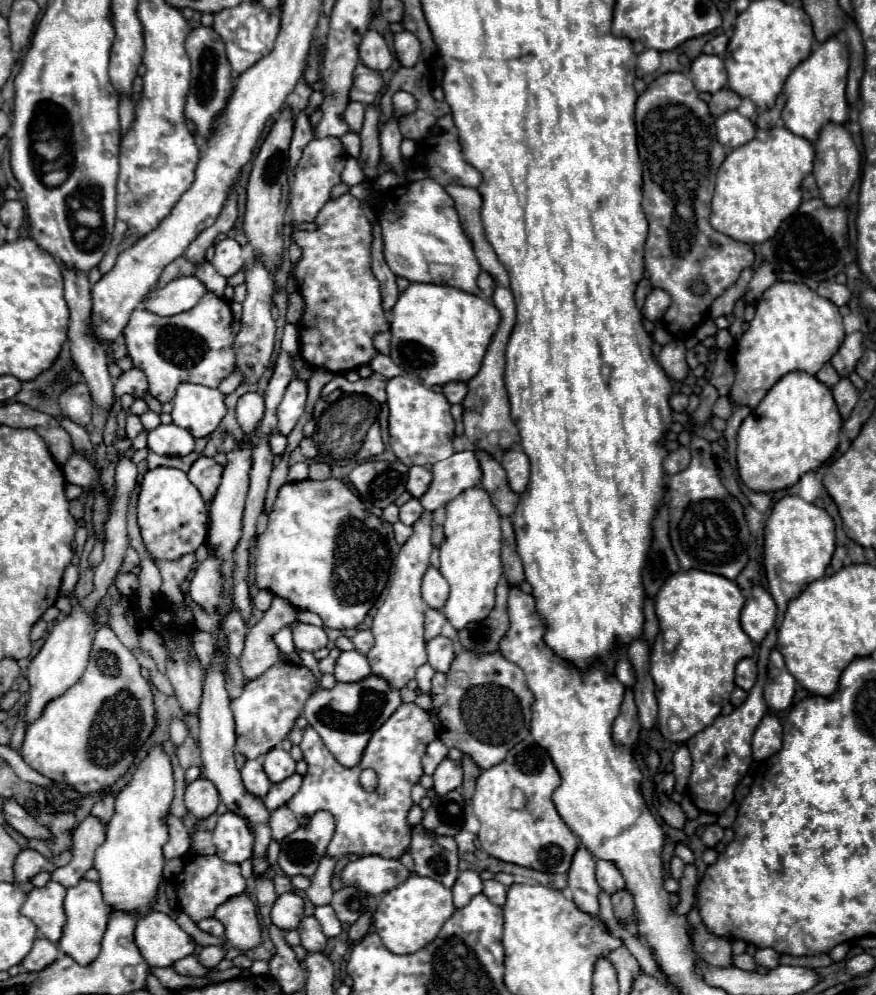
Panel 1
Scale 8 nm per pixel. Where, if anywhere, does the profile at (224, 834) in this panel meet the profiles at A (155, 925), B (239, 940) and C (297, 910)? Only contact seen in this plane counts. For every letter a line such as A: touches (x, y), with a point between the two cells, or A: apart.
A: apart
B: apart
C: apart

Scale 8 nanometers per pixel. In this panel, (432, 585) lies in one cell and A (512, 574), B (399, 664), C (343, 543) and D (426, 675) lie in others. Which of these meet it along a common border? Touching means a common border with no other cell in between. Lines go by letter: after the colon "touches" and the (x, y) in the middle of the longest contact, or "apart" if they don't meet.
A: apart
B: touches (420, 588)
C: apart
D: apart

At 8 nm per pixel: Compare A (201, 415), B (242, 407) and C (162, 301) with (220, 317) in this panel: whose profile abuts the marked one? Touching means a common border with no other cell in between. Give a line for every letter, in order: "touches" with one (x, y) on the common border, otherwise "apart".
A: touches (192, 383)
B: apart
C: touches (174, 313)

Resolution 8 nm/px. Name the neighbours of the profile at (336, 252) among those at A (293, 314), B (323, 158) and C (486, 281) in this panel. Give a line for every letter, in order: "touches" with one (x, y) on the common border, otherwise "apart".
A: touches (303, 306)
B: touches (322, 207)
C: apart

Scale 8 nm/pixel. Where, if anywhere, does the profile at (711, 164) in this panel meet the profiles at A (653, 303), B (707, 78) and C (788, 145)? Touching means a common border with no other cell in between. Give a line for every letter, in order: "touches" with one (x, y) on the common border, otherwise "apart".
A: touches (670, 299)
B: touches (693, 83)
C: touches (710, 211)

